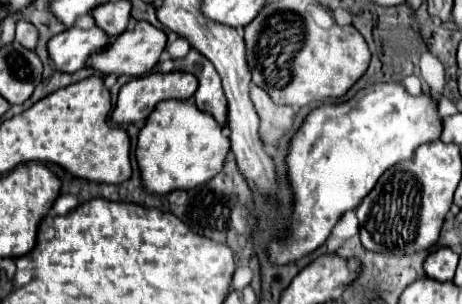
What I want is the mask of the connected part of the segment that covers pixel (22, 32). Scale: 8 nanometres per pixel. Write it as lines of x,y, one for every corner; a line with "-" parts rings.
20,19
16,23
16,41
20,45
24,45
28,49
34,49
36,47
36,37
38,37
38,33
36,33
36,27
32,23
28,23
24,19

